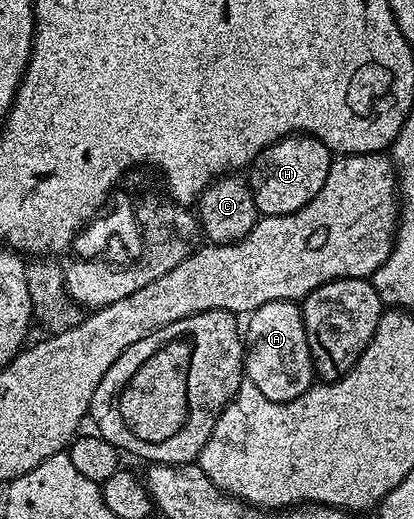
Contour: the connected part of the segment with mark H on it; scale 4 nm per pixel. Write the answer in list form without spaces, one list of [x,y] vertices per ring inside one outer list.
[[[294,134],[283,136],[271,146],[267,146],[256,158],[247,172],[247,179],[255,206],[261,216],[282,216],[298,212],[307,202],[323,190],[327,182],[329,167],[335,156],[323,142],[308,134]]]

